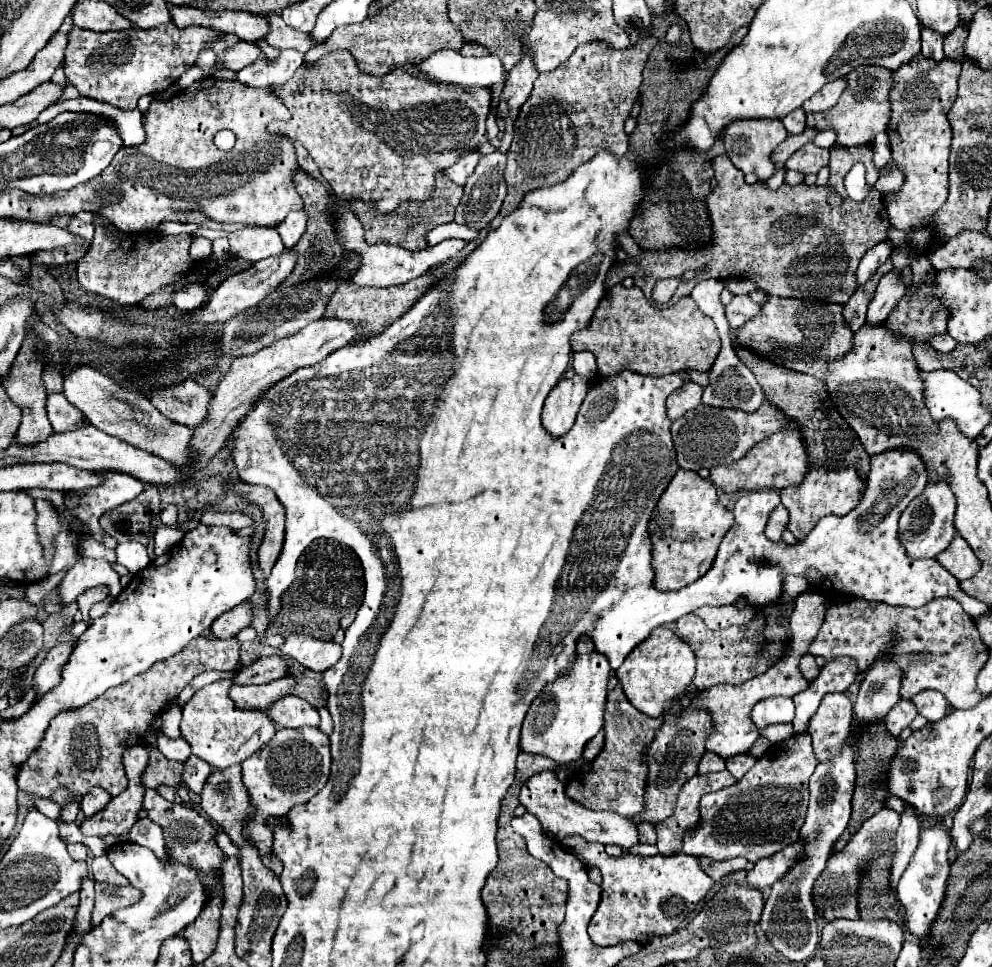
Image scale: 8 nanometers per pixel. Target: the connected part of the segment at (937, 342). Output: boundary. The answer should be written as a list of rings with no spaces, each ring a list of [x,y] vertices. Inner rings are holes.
[[[936,335],[932,337],[932,341],[928,341],[930,347],[934,347],[936,351],[940,353],[946,353],[946,351],[952,351],[956,347],[956,341],[952,341],[950,335]]]

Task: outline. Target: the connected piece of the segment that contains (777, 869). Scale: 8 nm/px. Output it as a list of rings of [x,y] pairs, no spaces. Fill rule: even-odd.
[[[786,845],[780,853],[760,859],[748,871],[748,877],[746,877],[748,885],[754,889],[772,887],[772,881],[780,881],[780,877],[784,877],[784,873],[788,873],[788,869],[792,867],[792,861],[796,861],[796,853],[800,853],[800,849],[796,849],[796,845]]]

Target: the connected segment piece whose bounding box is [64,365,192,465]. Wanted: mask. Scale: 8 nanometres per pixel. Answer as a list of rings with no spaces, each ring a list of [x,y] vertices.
[[[80,365],[70,375],[66,375],[64,395],[100,431],[110,433],[126,441],[128,445],[144,449],[156,457],[162,457],[168,463],[184,465],[184,461],[188,461],[188,441],[192,439],[192,429],[166,419],[160,411],[156,411],[156,407],[144,395],[118,387],[112,379],[108,379],[94,367]]]

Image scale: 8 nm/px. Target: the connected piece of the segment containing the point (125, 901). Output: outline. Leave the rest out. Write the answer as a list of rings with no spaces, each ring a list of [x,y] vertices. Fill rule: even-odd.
[[[96,883],[96,903],[92,911],[92,925],[100,925],[100,921],[114,913],[116,909],[130,907],[136,901],[140,901],[140,889],[126,885],[126,887],[116,887],[108,883]]]

